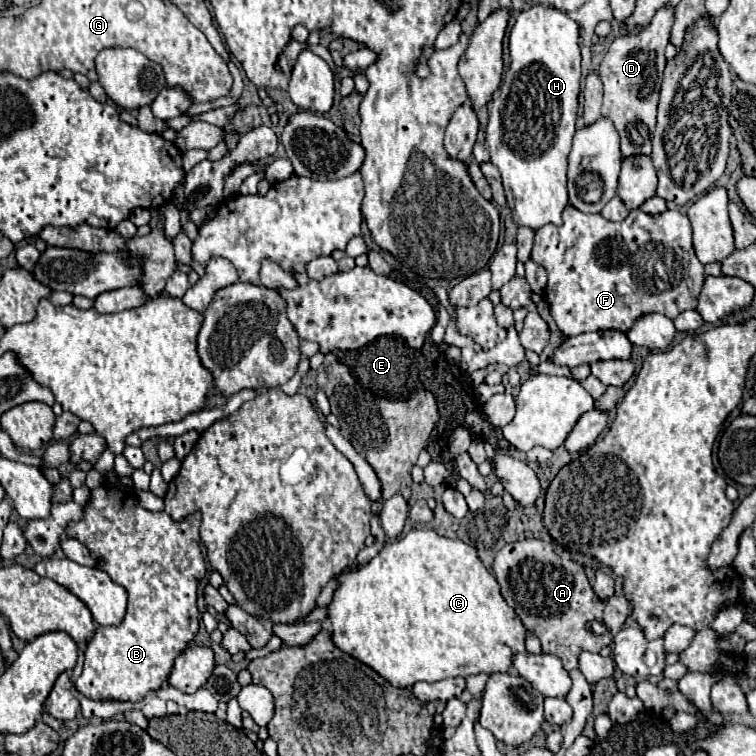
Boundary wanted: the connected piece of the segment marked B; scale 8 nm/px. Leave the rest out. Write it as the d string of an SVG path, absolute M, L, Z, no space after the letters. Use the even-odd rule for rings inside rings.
M102 485L102 487L98 487L98 489L92 489L92 499L90 499L90 503L84 507L84 519L78 521L78 523L70 523L66 531L68 531L68 537L78 539L80 543L84 543L84 545L92 551L94 557L100 557L100 559L102 559L100 569L106 571L114 583L126 587L126 591L128 591L128 611L126 611L126 617L124 617L122 625L118 625L118 627L96 627L96 633L94 633L94 637L90 639L88 649L86 649L86 653L84 653L84 671L82 671L80 679L76 681L76 689L78 689L82 695L86 695L86 697L90 697L90 699L94 699L94 701L112 699L112 701L132 701L132 703L136 703L136 701L142 701L148 691L156 691L156 689L160 689L160 687L168 681L168 675L170 675L170 671L172 671L174 659L176 659L176 657L188 647L188 643L194 639L194 635L196 635L196 631L198 631L198 623L200 623L200 611L198 611L198 607L196 607L196 591L198 591L198 581L206 575L204 557L202 557L202 553L200 553L200 535L198 535L200 521L202 521L202 517L200 517L198 511L192 513L190 519L180 521L180 523L172 521L164 511L152 513L152 511L144 509L144 507L140 505L138 497L136 497L134 493L128 493L126 487L122 487L122 485Z

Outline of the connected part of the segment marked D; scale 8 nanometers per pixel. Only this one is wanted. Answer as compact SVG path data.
M662 7L650 25L644 29L614 39L610 49L606 51L598 75L604 83L604 103L602 117L614 123L614 129L620 135L620 151L622 157L632 155L648 155L652 149L652 131L656 125L656 105L658 93L662 85L662 71L666 65L664 49L670 39L670 27L674 21L674 9Z

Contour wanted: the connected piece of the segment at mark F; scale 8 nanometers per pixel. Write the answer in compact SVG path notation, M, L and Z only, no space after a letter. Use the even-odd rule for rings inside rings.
M568 205L562 211L562 221L560 227L546 225L536 231L530 259L548 273L544 301L550 305L550 315L566 337L606 329L626 333L642 315L662 313L674 319L686 309L696 309L704 285L704 265L692 249L692 225L680 211L668 209L660 215L648 215L640 209L632 209L624 221L614 223L602 215L588 215Z

